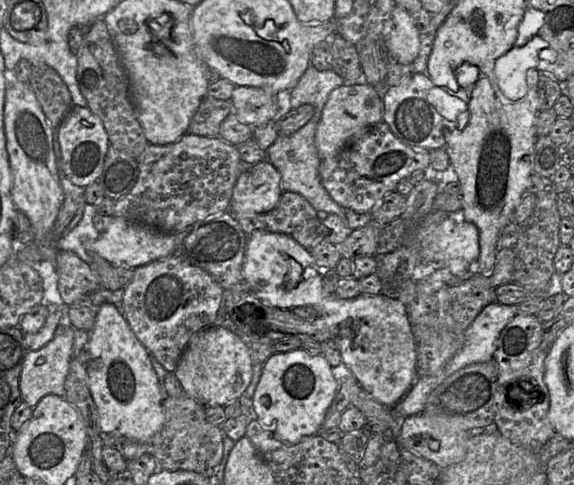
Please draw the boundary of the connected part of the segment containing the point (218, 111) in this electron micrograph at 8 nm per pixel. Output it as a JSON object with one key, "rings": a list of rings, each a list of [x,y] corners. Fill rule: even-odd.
{"rings":[[[207,96],[193,116],[188,132],[203,137],[217,137],[223,120],[233,111],[230,100]]]}

